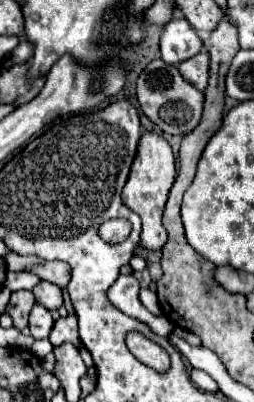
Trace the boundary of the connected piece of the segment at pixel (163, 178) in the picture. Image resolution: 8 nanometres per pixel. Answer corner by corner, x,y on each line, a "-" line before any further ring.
143,132
141,140
137,144
135,160
131,164
129,180
123,188
123,202
131,210
135,210
143,220
141,246
145,246
147,250
159,250
167,242
167,230
163,228
161,216
163,216
163,208
165,208
169,190
175,182
175,174
177,174
175,156
173,156
173,150
171,150
169,142
155,132

